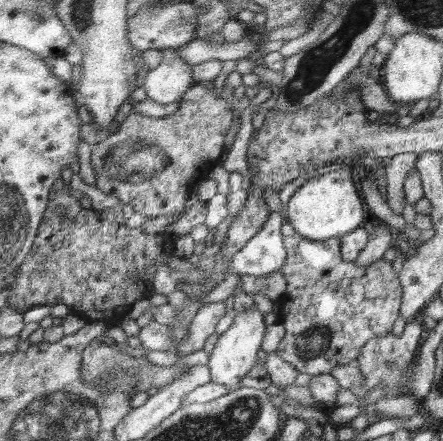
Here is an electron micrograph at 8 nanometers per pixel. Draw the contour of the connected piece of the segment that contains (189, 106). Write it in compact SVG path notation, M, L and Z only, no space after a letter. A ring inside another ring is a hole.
M194 85L184 93L184 99L180 100L179 109L168 117L151 118L144 117L138 114L135 109L132 109L129 117L120 123L121 128L116 133L111 134L104 140L92 146L91 163L97 173L96 187L107 195L118 197L123 205L129 203L133 205L136 213L143 213L148 218L157 218L159 216L171 217L180 215L179 218L187 211L185 209L185 199L189 195L189 189L193 185L197 185L205 173L209 169L221 162L220 157L226 151L225 137L228 135L230 122L234 119L234 112L229 111L223 99L215 96L215 93L209 91L205 86ZM147 145L157 145L165 151L167 157L171 157L171 163L163 169L163 173L159 173L153 179L141 181L141 183L127 183L125 179L129 177L127 169L123 167L123 159L127 157L129 151L139 151Z

